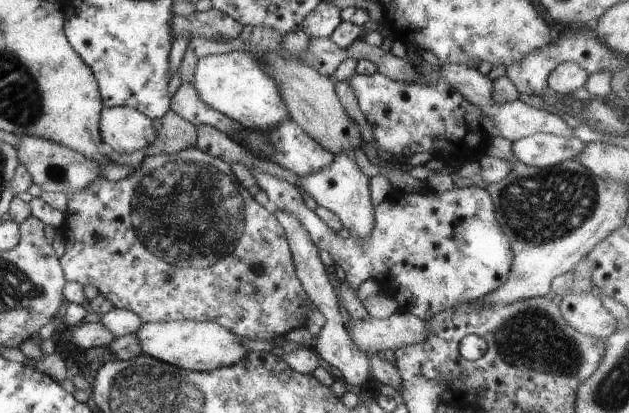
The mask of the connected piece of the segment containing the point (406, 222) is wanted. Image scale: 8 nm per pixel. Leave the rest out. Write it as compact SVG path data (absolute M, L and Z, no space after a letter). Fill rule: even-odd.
M251 169L251 172L258 181L258 187L266 193L277 209L294 215L306 228L312 243L320 251L329 253L334 265L353 291L357 292L366 279L374 279L382 293L398 302L402 312L428 321L436 313L452 309L458 303L468 303L492 293L511 275L512 248L496 221L495 207L488 190L474 186L447 192L430 188L426 193L406 193L391 189L382 203L373 206L372 233L366 239L352 239L342 238L328 227L315 211L305 205L301 190L294 185L258 169Z

